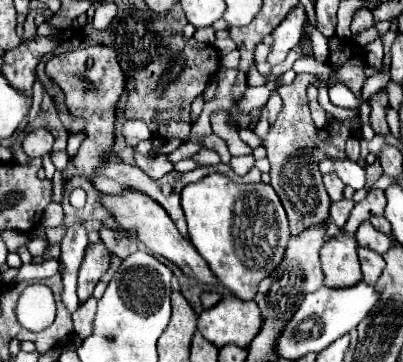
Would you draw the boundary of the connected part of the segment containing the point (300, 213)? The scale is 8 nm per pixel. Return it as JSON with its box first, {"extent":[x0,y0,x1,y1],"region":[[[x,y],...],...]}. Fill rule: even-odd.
{"extent":[262,74,352,236],"region":[[[298,74],[292,84],[278,88],[278,94],[282,98],[282,112],[278,114],[276,122],[270,126],[268,134],[262,138],[262,144],[268,150],[268,160],[272,166],[270,184],[282,200],[282,206],[290,220],[290,232],[294,236],[298,236],[306,228],[320,226],[330,218],[330,198],[324,188],[318,166],[326,158],[344,158],[344,142],[352,134],[346,124],[336,124],[338,120],[330,118],[330,122],[324,126],[328,136],[320,138],[322,130],[318,130],[312,122],[306,96],[310,86],[320,88],[320,78],[314,74]]]}

